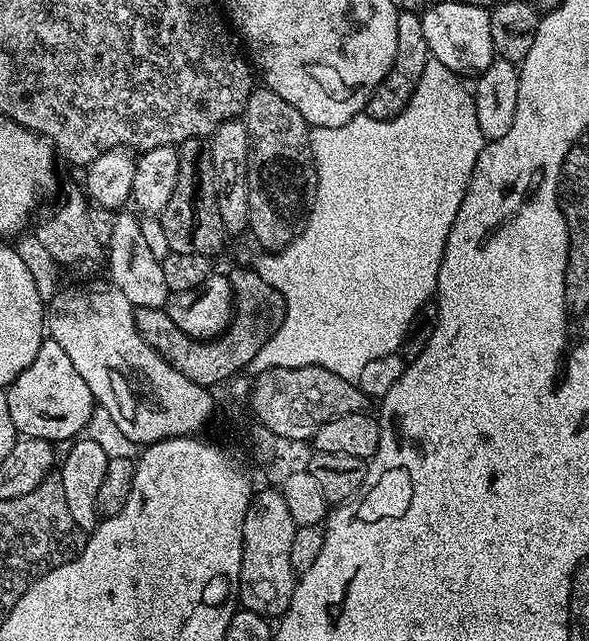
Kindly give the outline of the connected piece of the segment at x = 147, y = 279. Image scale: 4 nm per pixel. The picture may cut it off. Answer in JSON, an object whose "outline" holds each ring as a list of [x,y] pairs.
{"outline":[[[120,210],[112,216],[110,238],[106,241],[106,260],[108,256],[107,279],[136,308],[164,308],[170,295],[166,286],[166,278],[162,278],[160,260],[152,252],[150,245],[142,234],[142,226],[137,217],[132,217],[128,210]]]}

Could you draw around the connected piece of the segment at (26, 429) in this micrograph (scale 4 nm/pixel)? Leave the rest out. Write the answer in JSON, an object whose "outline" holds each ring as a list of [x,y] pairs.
{"outline":[[[50,338],[41,339],[38,352],[30,364],[7,385],[6,393],[10,422],[14,422],[17,433],[24,438],[71,441],[87,429],[90,414],[98,406],[90,394],[90,386],[82,382],[82,374],[74,370],[74,362],[70,362],[66,350],[62,350],[62,346]]]}

